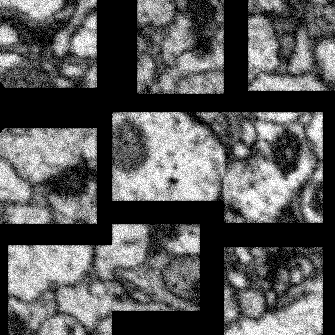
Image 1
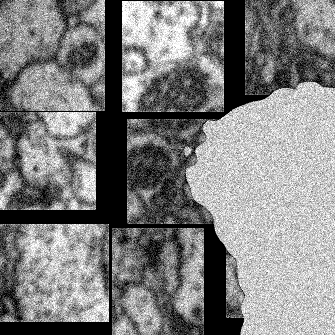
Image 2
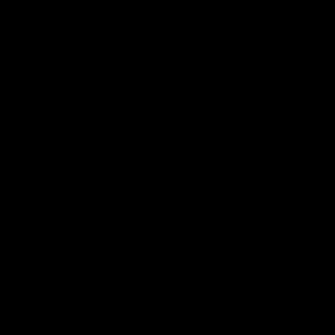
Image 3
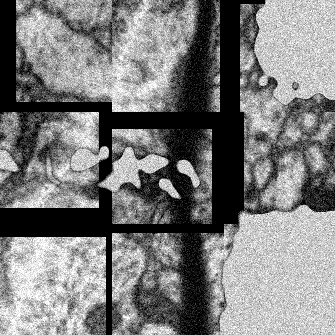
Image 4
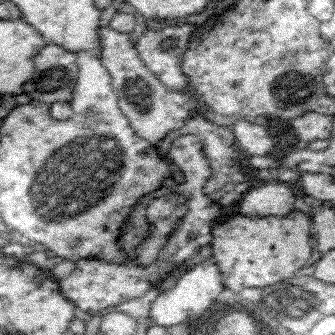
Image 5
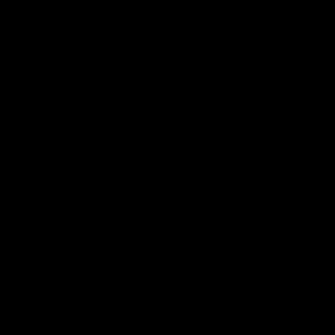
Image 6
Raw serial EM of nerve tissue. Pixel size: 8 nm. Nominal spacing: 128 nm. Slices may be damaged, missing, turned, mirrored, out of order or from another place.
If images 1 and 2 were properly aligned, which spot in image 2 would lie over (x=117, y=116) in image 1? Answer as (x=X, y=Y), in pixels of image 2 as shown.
(x=231, y=302)

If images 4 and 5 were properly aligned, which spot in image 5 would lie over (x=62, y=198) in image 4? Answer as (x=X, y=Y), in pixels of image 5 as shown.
(x=206, y=59)

